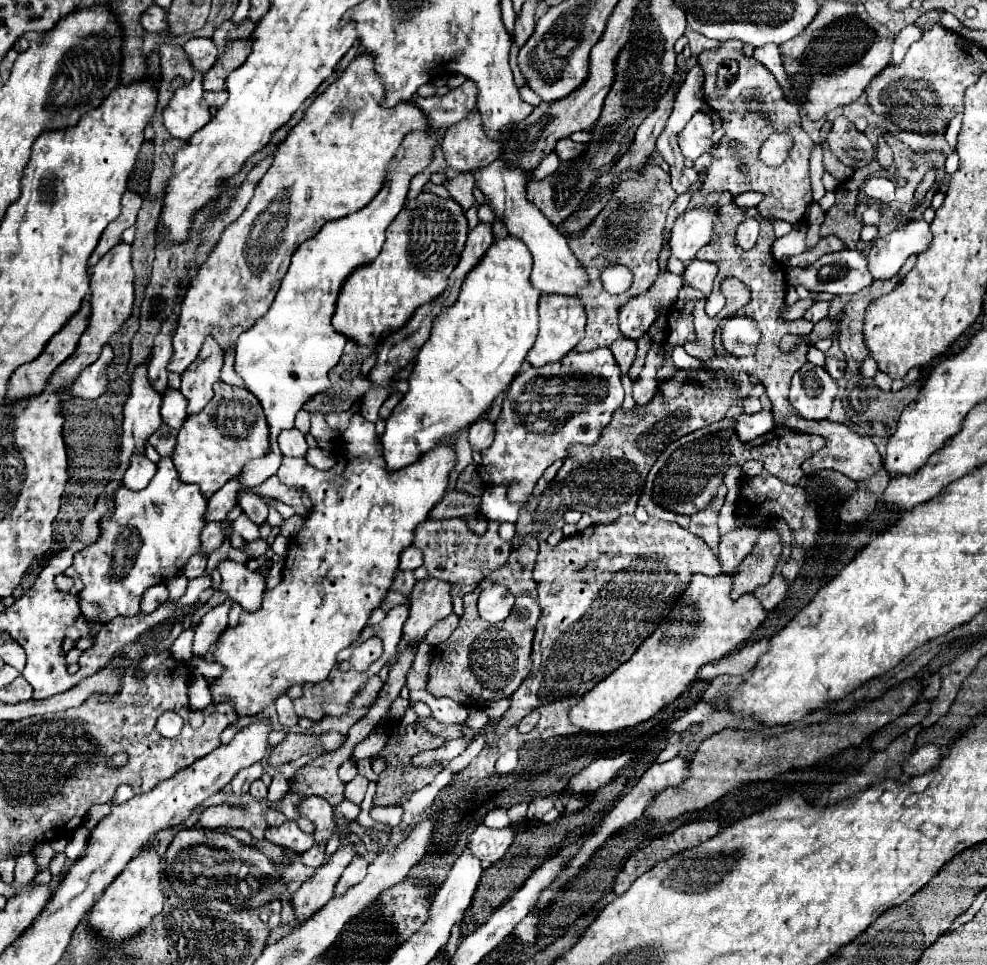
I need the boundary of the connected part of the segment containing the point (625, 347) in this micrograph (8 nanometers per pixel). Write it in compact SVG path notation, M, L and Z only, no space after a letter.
M618 338L612 346L610 346L622 374L628 374L632 362L636 360L636 340L630 340L630 338Z

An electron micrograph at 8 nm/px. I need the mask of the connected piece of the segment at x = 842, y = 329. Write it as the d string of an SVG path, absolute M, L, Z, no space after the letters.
M894 276L894 280L874 280L858 294L842 294L832 298L828 320L834 322L838 328L838 344L846 358L862 362L870 354L862 332L866 306L876 296L888 294L892 288L896 288L898 282L900 282L900 276Z

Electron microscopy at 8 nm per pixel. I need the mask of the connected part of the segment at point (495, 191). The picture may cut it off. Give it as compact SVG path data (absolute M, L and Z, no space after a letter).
M504 152L484 168L476 168L470 172L476 180L478 190L486 196L486 204L494 210L496 218L500 218L508 232L516 238L520 238L534 258L532 268L532 286L542 294L562 294L562 296L578 296L578 292L586 286L590 286L586 270L582 264L578 264L576 256L568 248L566 236L558 232L558 228L546 220L546 216L526 198L526 170L518 168L514 162L506 162Z

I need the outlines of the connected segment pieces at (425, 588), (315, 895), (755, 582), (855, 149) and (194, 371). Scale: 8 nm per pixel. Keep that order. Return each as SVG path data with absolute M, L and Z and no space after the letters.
M432 576L416 582L410 594L410 616L404 624L402 644L416 646L424 640L426 632L452 614L450 584L434 580Z
M344 844L340 846L326 864L316 868L316 874L310 876L298 892L292 896L292 906L296 910L296 924L306 920L306 916L312 916L326 900L334 896L334 886L338 884L338 878L342 876L344 868L358 856L356 844Z
M766 528L752 552L742 560L742 564L734 572L734 600L746 592L754 592L756 586L766 584L772 578L772 572L782 556L782 548L784 544L780 540L780 532L776 528Z
M838 116L834 120L826 144L842 164L852 168L862 168L874 158L870 140L858 132L858 128L846 116Z
M206 336L198 358L184 370L180 392L188 398L188 414L200 412L210 400L214 382L220 380L220 368L224 364L224 354L220 344Z

